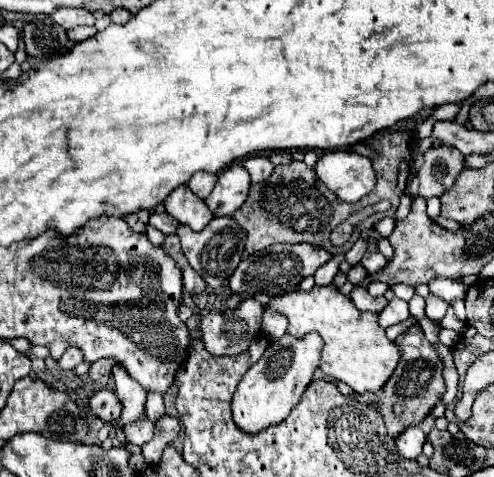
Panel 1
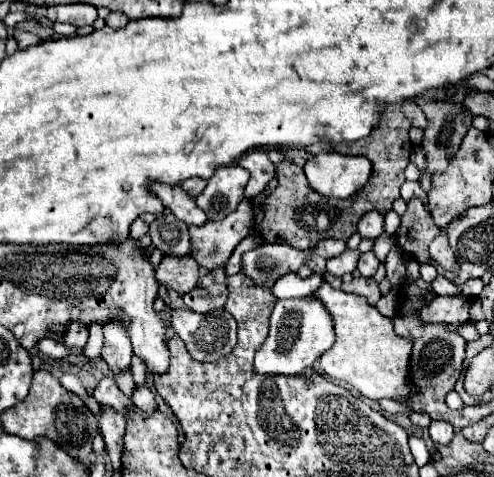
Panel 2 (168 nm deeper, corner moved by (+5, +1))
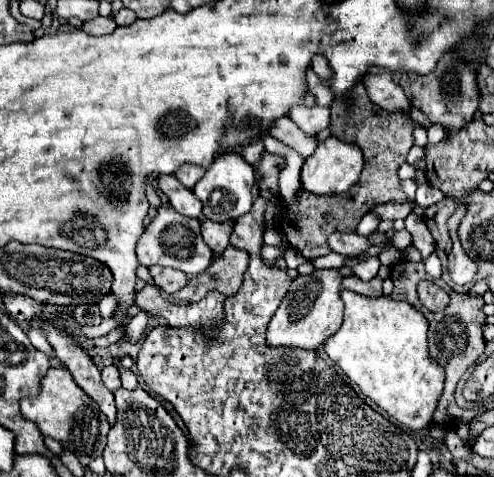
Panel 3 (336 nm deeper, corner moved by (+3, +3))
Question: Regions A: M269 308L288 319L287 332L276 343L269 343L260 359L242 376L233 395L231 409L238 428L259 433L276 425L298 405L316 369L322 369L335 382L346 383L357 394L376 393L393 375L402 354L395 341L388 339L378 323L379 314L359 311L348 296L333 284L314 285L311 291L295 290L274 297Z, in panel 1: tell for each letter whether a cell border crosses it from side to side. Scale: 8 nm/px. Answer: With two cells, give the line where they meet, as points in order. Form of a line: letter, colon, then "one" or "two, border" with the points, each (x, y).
A: two, border (287, 332), (302, 335), (313, 330), (321, 337), (324, 343), (319, 356), (319, 366)

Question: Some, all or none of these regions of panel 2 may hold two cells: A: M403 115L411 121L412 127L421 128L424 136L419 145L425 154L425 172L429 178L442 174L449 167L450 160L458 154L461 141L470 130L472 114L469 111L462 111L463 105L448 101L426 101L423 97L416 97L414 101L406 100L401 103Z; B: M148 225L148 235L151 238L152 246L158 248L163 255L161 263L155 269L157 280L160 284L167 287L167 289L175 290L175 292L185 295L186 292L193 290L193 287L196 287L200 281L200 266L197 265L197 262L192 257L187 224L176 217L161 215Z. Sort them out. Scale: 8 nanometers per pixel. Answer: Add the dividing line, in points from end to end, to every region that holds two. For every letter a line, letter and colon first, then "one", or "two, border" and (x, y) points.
A: two, border (414, 100), (427, 119), (428, 124), (424, 130)
B: two, border (163, 255), (177, 256), (191, 255)

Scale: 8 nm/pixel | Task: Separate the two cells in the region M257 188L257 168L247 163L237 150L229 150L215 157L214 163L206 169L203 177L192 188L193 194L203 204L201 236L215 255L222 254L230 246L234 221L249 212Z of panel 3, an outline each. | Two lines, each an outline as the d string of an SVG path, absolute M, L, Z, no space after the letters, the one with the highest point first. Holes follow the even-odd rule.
M229 150L215 157L214 163L206 169L203 177L192 188L193 194L203 204L202 217L215 222L239 219L249 212L257 188L257 168L247 163L237 150Z
M202 217L200 223L201 236L203 236L204 242L207 243L207 247L211 248L212 253L215 255L222 254L225 248L230 246L234 221L215 222Z

